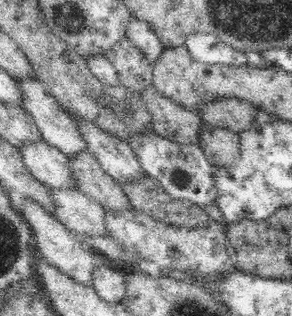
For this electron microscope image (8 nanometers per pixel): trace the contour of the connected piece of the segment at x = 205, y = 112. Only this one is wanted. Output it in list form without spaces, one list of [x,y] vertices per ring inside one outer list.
[[[221,98],[199,106],[198,112],[201,120],[213,128],[226,128],[239,133],[251,128],[260,110],[238,98]]]

